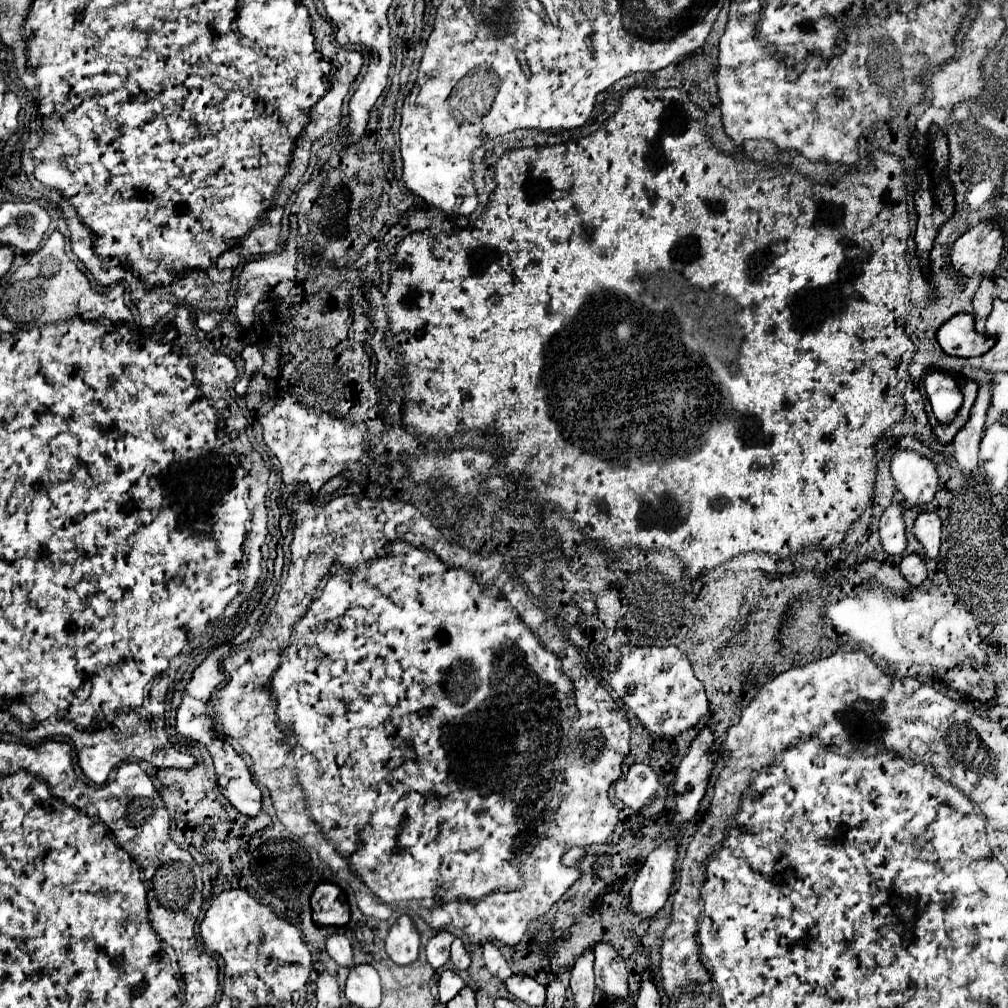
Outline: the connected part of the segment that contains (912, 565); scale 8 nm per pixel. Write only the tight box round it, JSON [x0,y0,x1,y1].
[900,555,926,585]

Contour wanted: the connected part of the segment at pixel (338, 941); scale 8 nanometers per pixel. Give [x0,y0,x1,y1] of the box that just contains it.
[326,933,354,967]

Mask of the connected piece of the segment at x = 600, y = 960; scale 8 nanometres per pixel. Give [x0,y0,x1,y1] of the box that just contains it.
[594,943,630,1001]

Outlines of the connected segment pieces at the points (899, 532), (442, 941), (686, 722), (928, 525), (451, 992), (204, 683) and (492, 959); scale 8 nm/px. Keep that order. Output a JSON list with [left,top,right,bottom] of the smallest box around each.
[[878,503,906,555],[426,931,454,969],[610,645,710,737],[914,513,940,559],[438,971,464,1003],[182,649,224,699],[484,943,512,981]]

